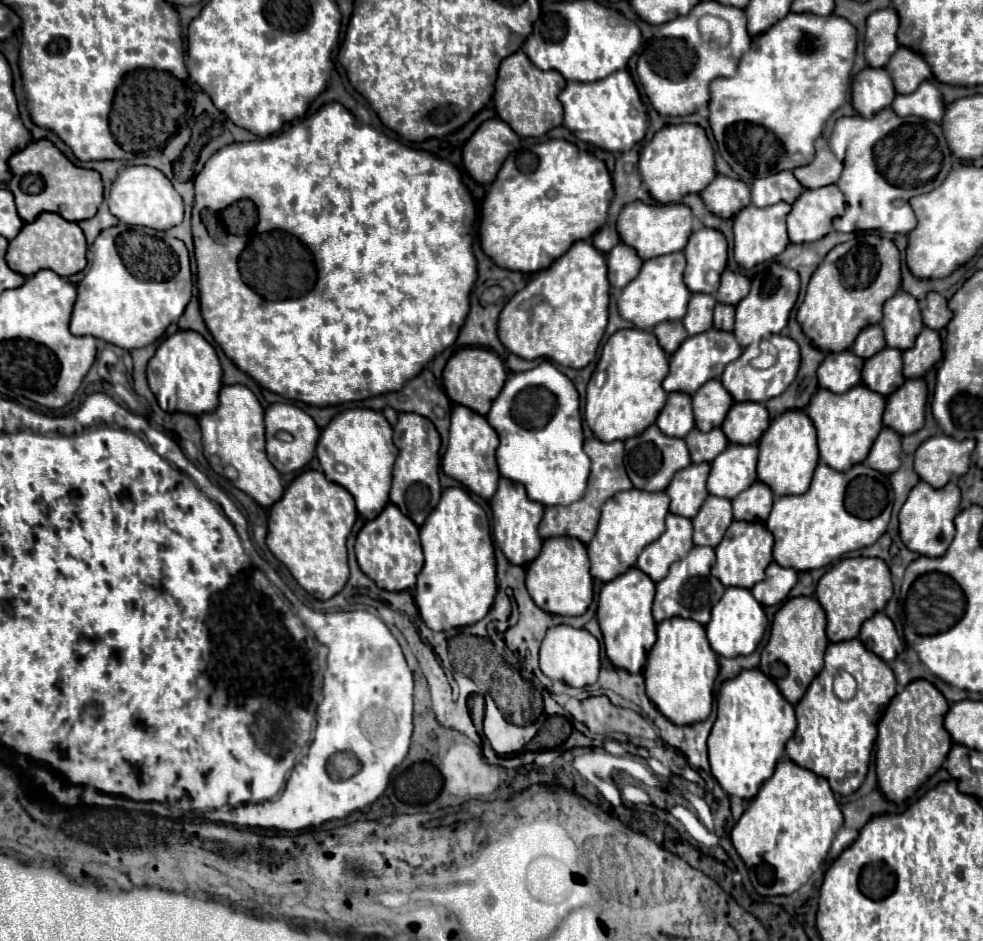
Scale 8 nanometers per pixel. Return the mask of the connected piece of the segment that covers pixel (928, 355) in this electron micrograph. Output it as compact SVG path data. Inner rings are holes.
M924 328L916 344L902 354L906 378L924 378L926 372L942 358L942 340L936 330Z

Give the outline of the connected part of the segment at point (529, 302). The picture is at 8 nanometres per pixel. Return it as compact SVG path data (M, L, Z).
M580 240L562 258L558 258L550 268L538 272L526 284L526 288L522 288L508 300L498 318L498 338L506 350L524 360L536 360L540 356L540 358L550 358L560 366L580 370L596 358L596 350L604 336L608 322L608 300L610 300L608 292L610 284L606 278L604 254L598 252L590 242Z

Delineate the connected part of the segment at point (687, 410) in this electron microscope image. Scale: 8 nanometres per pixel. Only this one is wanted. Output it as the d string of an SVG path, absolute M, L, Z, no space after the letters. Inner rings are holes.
M672 392L664 410L656 420L658 428L672 438L684 438L694 428L692 416L692 400L684 392Z

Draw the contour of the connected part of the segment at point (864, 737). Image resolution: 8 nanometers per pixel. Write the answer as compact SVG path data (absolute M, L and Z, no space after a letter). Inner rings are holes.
M858 638L830 644L824 662L822 672L812 680L808 692L796 704L798 728L790 742L786 742L786 754L798 766L826 778L836 794L848 796L866 780L870 754L878 736L878 722L882 718L880 712L896 694L898 684L890 666L874 652L866 650ZM840 670L852 674L858 682L858 692L848 702L842 702L832 690L834 676Z

